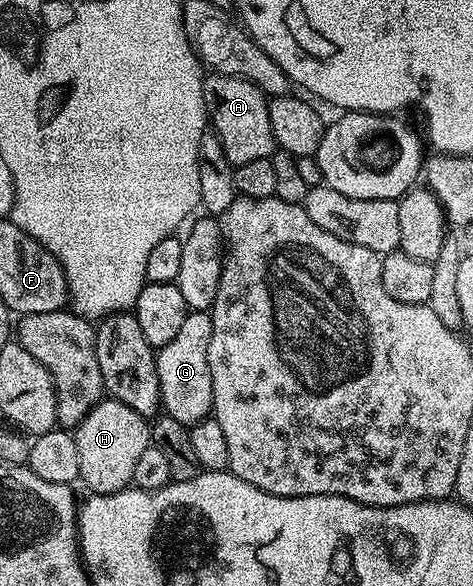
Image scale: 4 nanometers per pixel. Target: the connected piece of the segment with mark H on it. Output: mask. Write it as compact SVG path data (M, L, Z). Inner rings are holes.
M104 398L73 429L76 451L80 457L78 480L87 493L103 496L116 494L131 487L136 474L136 462L144 450L152 447L150 424L147 417L136 414L132 406L113 398Z

